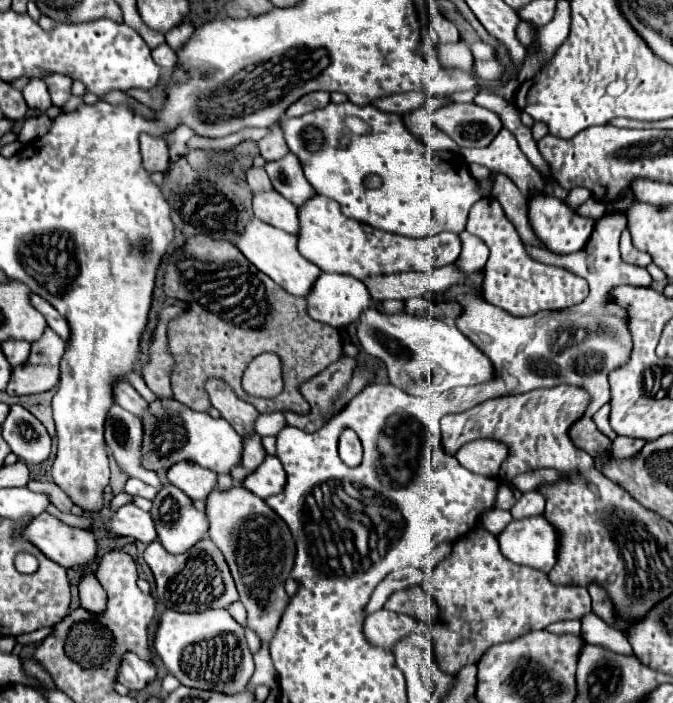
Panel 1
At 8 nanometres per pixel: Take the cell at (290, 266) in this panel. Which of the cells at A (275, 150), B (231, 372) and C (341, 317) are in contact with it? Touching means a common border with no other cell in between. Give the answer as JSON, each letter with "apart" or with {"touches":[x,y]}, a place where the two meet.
{"A":"apart","B":{"touches":[267,275]},"C":{"touches":[313,285]}}

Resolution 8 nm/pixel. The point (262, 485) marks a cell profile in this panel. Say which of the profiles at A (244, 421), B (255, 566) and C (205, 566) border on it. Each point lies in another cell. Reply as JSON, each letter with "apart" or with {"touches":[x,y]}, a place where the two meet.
{"A":"apart","B":{"touches":[253,493]},"C":"apart"}

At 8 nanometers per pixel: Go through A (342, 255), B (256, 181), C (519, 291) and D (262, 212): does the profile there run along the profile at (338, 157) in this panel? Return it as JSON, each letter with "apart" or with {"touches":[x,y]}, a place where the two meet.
{"A":{"touches":[377,227]},"B":"apart","C":{"touches":[469,212]},"D":"apart"}

